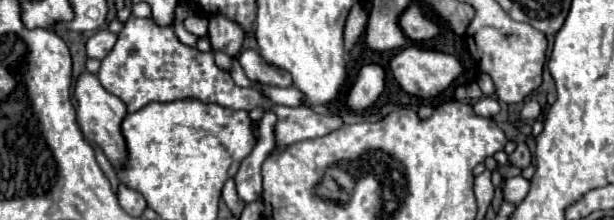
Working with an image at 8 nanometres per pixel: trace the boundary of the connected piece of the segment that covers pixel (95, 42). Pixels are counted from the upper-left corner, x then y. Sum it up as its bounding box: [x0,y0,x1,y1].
[87,28,117,60]

